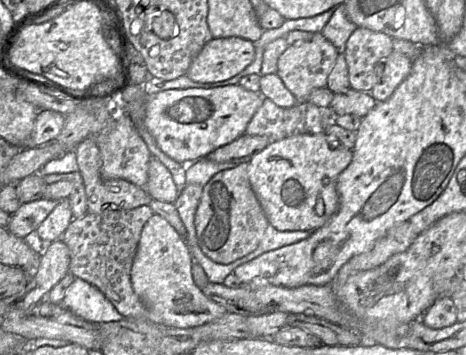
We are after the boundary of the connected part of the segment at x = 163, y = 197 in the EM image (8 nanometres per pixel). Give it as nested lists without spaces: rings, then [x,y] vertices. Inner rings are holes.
[[[156,157],[149,161],[145,190],[152,199],[171,204],[179,195],[171,173]]]

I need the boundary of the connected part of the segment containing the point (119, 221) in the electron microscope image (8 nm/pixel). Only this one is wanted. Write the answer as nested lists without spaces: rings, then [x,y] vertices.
[[[140,206],[127,210],[110,210],[99,214],[86,213],[81,218],[73,218],[61,237],[61,240],[68,246],[70,251],[69,272],[75,278],[81,278],[98,288],[124,318],[148,319],[148,311],[145,305],[132,288],[130,272],[141,231],[153,214],[149,206]]]

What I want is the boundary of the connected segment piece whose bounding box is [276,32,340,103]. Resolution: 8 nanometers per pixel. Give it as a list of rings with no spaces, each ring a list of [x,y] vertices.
[[[316,32],[310,40],[296,42],[287,47],[278,59],[276,74],[295,96],[298,103],[307,102],[314,89],[327,85],[328,75],[339,52],[340,50],[328,41],[321,32]]]

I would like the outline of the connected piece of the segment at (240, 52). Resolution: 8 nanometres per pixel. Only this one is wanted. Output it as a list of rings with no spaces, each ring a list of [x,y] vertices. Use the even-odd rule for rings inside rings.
[[[213,38],[193,59],[186,76],[198,83],[222,82],[243,71],[254,57],[255,45],[250,40]]]

